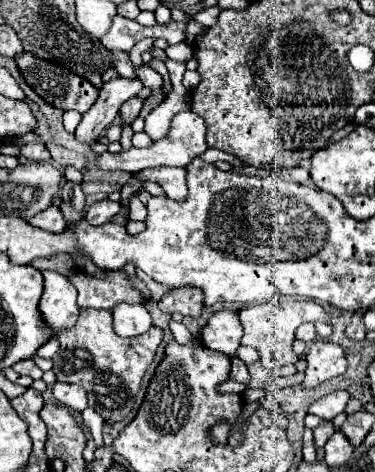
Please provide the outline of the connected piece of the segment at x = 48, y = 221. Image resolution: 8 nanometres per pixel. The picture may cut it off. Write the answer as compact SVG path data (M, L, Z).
M49 206L47 210L39 212L37 216L31 216L31 218L23 218L27 224L31 224L33 228L41 228L41 230L47 230L47 232L63 232L65 230L65 222L63 222L63 216L61 216L61 210L57 206Z

